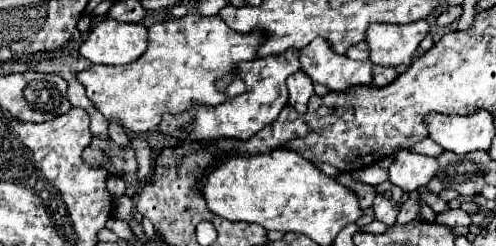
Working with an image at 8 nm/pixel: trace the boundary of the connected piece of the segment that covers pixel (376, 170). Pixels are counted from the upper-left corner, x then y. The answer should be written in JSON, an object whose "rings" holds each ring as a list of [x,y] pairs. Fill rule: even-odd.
{"rings":[[[371,164],[371,166],[365,166],[361,170],[355,170],[353,172],[353,178],[357,182],[363,182],[363,184],[369,184],[369,186],[377,186],[381,182],[387,180],[387,170],[379,168],[377,164]]]}

